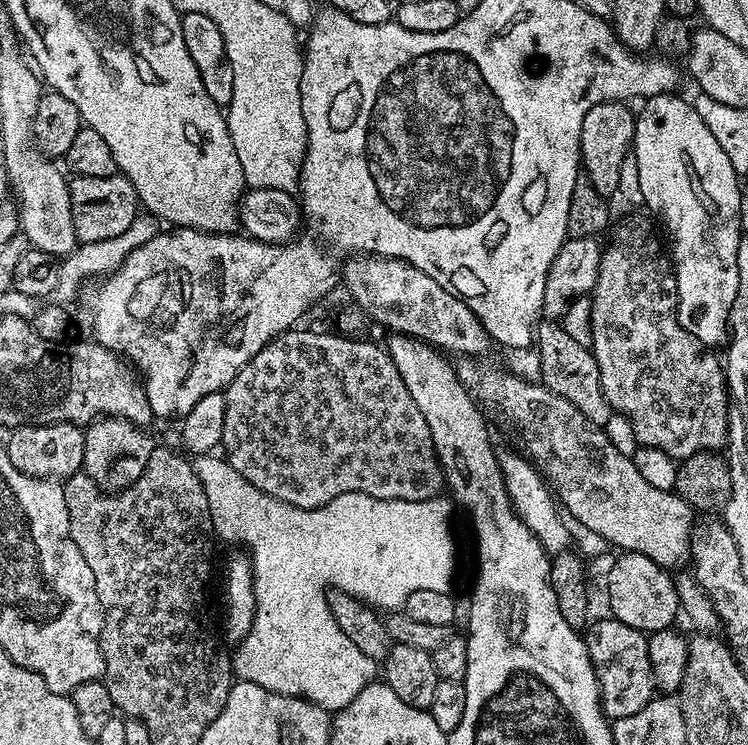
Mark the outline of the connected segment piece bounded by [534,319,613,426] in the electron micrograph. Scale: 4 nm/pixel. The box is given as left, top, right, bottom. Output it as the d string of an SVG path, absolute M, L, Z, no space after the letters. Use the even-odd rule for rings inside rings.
M545 319L535 329L534 348L535 351L540 351L541 377L539 376L539 379L544 387L566 398L566 402L573 404L592 424L603 426L612 416L613 411L612 407L604 401L598 374L598 362L592 356L591 347L574 342L574 338L566 334L563 323Z

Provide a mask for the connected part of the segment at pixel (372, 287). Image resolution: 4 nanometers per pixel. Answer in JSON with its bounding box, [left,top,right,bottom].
[342,254,494,358]

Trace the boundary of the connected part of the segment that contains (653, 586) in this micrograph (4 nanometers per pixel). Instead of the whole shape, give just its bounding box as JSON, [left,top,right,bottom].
[606,551,681,634]

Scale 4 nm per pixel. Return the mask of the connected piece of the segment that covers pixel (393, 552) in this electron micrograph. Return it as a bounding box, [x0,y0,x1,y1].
[194,454,456,714]

